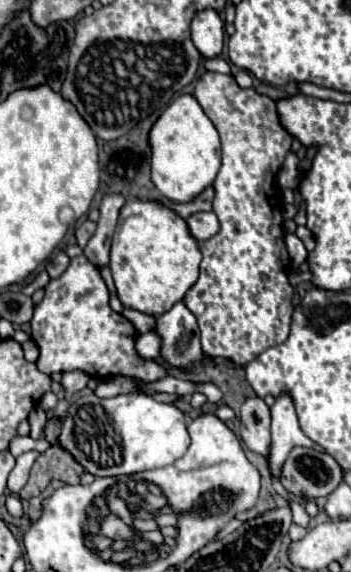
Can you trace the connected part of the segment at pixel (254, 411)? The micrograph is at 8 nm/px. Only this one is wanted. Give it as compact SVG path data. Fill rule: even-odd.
M258 396L248 398L240 408L242 422L242 440L244 444L262 456L270 450L270 408Z

